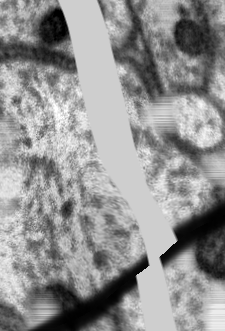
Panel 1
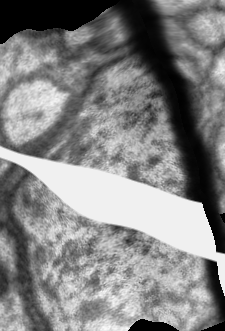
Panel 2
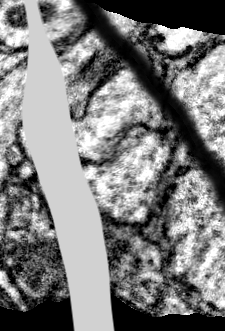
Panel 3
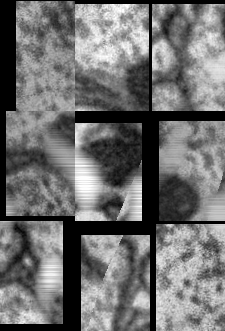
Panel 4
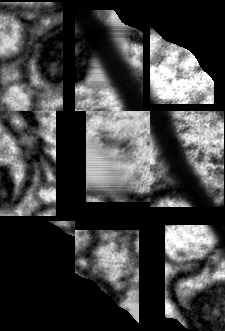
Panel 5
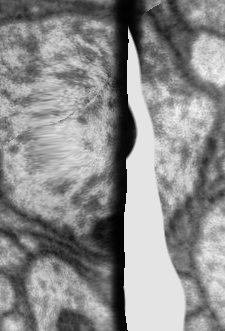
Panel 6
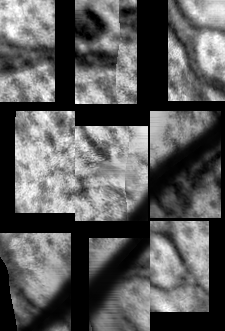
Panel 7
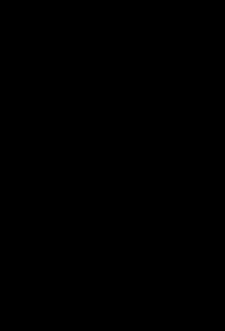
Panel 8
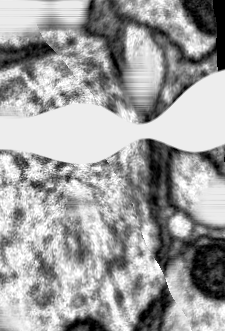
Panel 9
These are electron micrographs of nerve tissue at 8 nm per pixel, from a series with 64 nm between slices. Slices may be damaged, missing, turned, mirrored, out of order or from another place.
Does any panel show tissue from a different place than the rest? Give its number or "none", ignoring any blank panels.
3

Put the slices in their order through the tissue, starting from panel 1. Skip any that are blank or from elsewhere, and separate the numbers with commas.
1, 2, 4, 5, 6, 7, 9

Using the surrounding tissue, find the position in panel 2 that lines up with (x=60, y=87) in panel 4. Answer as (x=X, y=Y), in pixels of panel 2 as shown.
(x=148, y=119)

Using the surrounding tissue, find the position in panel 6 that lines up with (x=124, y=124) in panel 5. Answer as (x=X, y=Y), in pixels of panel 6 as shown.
(x=168, y=162)

